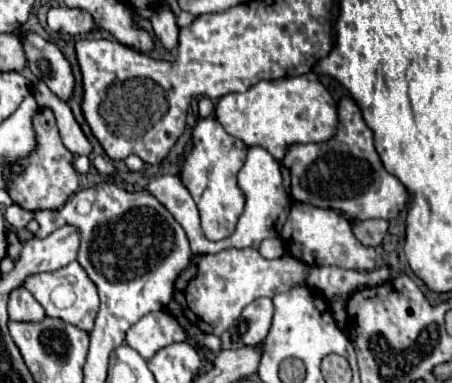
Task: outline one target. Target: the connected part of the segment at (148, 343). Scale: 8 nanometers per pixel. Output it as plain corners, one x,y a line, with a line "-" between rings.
159,310
143,316
137,324
133,324
127,332
125,342
145,360
151,360
161,348
175,342
187,342
187,336
167,310

